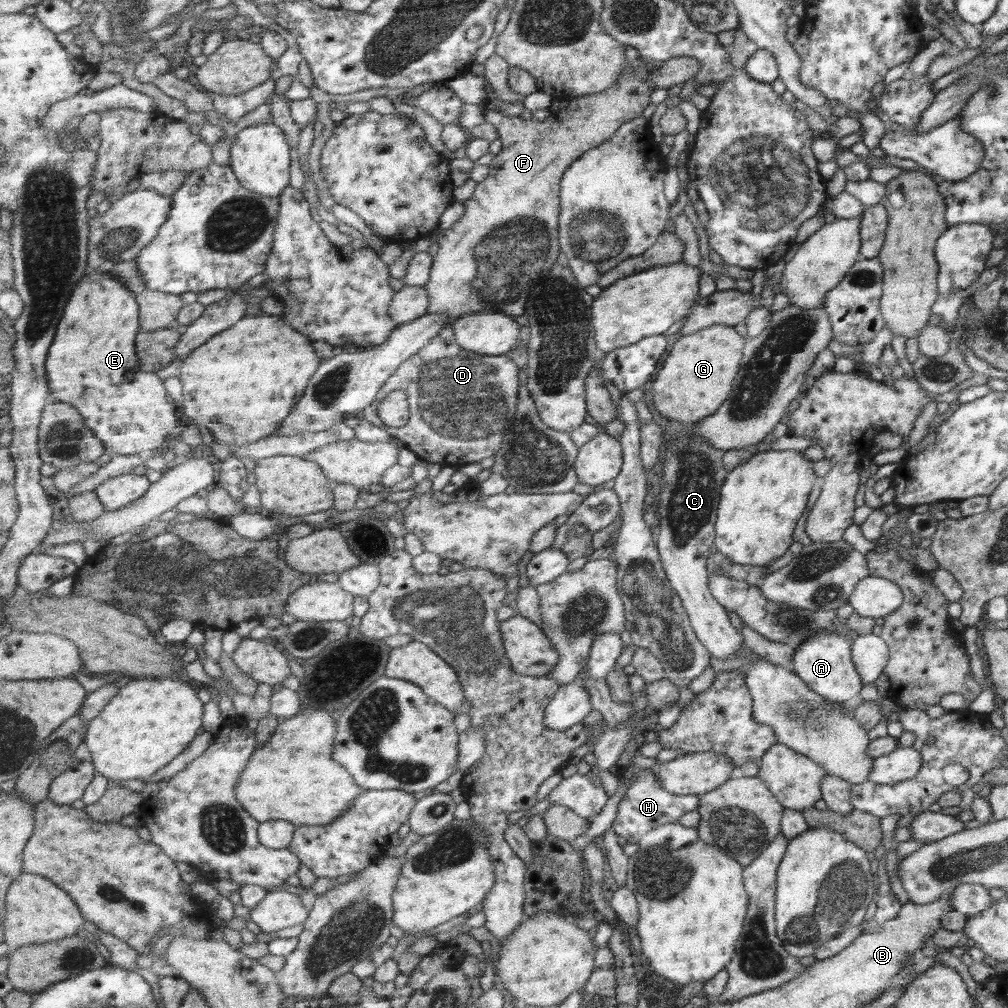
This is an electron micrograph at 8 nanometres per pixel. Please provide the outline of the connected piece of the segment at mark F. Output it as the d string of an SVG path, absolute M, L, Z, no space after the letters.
M641 59L629 61L616 83L607 90L596 95L575 97L565 109L551 112L544 121L529 118L527 114L510 117L487 108L486 122L498 128L502 150L491 160L489 176L483 182L476 183L472 197L464 201L464 215L451 228L444 229L438 240L440 249L434 258L429 283L424 287L429 293L427 315L445 314L449 316L448 325L475 312L503 312L513 317L525 315L525 304L531 288L537 284L537 276L541 276L541 272L551 272L561 254L559 196L563 175L585 152L609 140L622 124L639 118L645 112L651 104L651 92L654 90L648 78L659 63L662 62L647 60L646 64Z

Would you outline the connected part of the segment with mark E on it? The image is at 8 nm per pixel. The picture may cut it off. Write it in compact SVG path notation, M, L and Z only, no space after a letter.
M106 267L100 272L90 270L72 293L56 339L48 350L46 364L51 401L64 402L78 408L87 426L112 455L129 456L161 451L163 442L167 441L167 436L179 424L175 406L167 398L169 392L163 386L164 380L159 380L156 373L140 369L136 338L141 330L140 305L136 294L117 276L111 276Z

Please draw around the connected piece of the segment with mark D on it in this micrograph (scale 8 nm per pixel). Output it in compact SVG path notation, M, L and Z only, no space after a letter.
M447 326L434 338L429 341L429 344L422 348L417 354L414 354L412 358L406 360L396 371L396 375L391 376L387 383L381 391L377 395L375 399L375 406L373 408L373 404L369 406L369 408L365 408L365 418L375 424L375 426L383 426L384 422L378 413L378 406L381 404L381 401L387 396L387 394L391 394L391 392L395 392L395 390L401 390L401 392L405 392L408 396L408 403L410 404L410 420L401 428L395 428L388 426L388 432L397 439L401 440L402 443L409 447L415 454L417 454L419 460L423 463L429 462L438 462L441 466L451 466L454 468L459 468L461 466L465 466L465 464L469 464L470 462L481 462L483 458L491 458L491 456L496 456L496 454L501 450L502 444L504 442L504 438L507 435L507 432L513 426L513 423L516 421L515 412L517 412L517 394L519 394L519 371L520 368L512 361L512 358L509 355L481 355L479 353L470 351L469 349L464 349L456 339L456 332L452 326Z

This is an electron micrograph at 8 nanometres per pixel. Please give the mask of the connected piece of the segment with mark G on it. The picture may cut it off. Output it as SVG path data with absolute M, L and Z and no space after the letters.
M713 325L690 335L681 335L669 350L653 379L653 400L656 410L670 420L698 423L712 415L717 406L728 398L740 362L743 338L733 327Z

